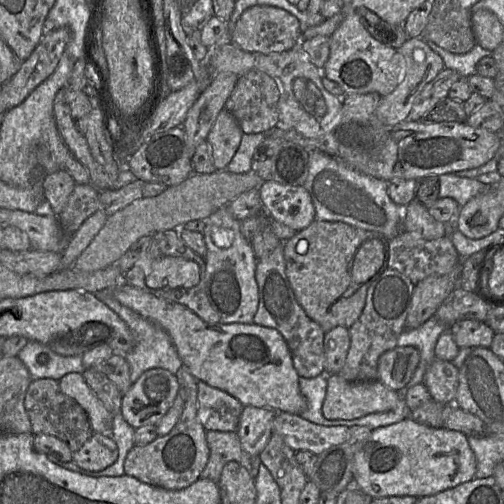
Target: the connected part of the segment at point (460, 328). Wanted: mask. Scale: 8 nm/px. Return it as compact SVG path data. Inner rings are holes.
M471 319L457 321L448 329L459 348L490 348L495 335L490 326L484 322Z

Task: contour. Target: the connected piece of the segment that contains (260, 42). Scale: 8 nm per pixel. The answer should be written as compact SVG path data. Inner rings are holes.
M255 5L245 10L229 32L229 40L241 50L253 53L280 53L298 47L302 24L290 12L270 5Z

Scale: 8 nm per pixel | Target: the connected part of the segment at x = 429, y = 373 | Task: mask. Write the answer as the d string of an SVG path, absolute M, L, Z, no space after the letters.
M435 358L424 375L423 384L432 399L440 404L454 403L459 379L459 368L451 362Z

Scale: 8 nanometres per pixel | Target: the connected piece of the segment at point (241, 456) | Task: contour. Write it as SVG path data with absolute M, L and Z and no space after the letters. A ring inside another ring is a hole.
M206 431L209 458L200 477L218 483L223 467L228 462L237 462L255 479L261 465L258 456L244 451L236 432Z

